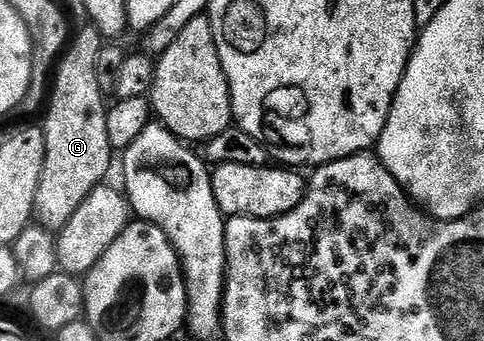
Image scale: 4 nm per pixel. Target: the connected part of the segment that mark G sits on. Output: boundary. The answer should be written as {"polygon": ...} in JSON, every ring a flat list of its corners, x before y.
{"polygon":[[87,24,76,38,74,35,70,39,53,74,53,85,45,106,47,119,41,122,45,136,45,164,37,184,33,215,34,221,50,232,63,230,65,224,69,224,69,216,81,208,85,196,108,181,113,155,106,128,109,106,107,102,103,103,105,92,97,80,97,56,104,45,103,35,94,25]]}

